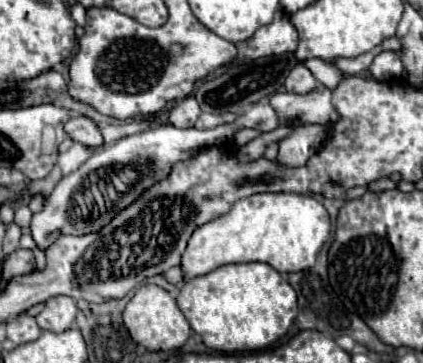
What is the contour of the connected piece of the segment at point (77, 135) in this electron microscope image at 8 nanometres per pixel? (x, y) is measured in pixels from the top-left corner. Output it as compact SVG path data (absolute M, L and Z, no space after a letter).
M75 115L65 123L65 133L69 139L87 145L87 147L101 147L103 145L103 135L99 133L97 125L83 115Z

